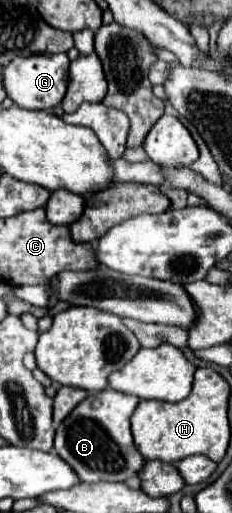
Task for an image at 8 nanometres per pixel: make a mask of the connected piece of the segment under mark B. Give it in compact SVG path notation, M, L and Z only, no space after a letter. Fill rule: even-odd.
M117 390L93 392L55 432L55 450L57 454L73 466L77 476L83 482L125 482L129 476L135 476L145 458L133 444L129 418L137 408L139 398L121 394Z

